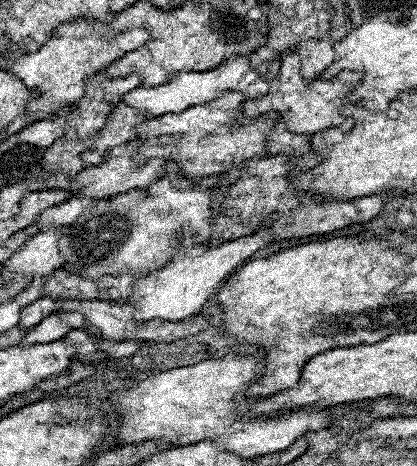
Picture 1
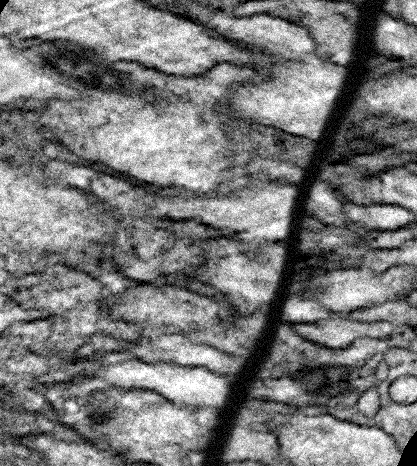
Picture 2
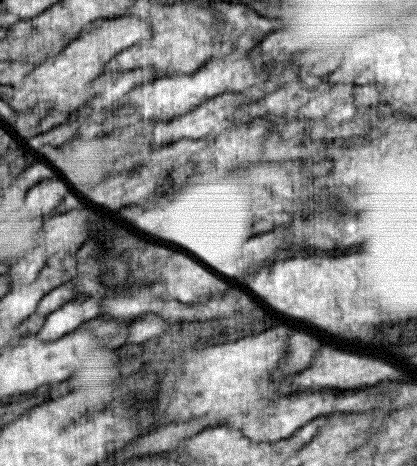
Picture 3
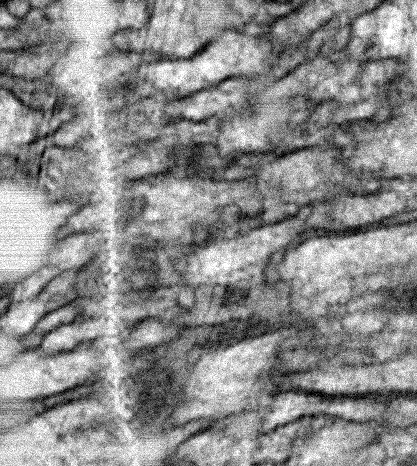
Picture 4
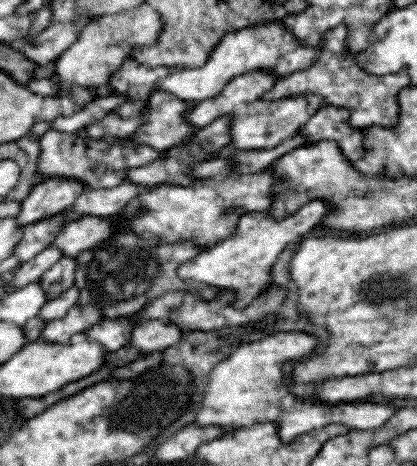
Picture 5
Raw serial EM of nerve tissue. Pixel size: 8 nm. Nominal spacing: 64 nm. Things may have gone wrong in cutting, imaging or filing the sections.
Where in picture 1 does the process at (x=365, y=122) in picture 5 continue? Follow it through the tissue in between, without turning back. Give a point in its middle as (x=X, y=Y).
(x=309, y=106)

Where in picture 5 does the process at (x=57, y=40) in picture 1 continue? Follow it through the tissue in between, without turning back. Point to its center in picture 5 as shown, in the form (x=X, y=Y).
(x=101, y=49)

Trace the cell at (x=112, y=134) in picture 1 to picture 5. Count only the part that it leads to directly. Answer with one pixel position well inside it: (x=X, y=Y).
(x=166, y=129)

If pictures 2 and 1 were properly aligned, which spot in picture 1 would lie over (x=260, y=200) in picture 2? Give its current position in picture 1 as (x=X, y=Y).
(x=200, y=291)

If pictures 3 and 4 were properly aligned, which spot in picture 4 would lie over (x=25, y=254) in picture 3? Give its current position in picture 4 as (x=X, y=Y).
(x=21, y=280)

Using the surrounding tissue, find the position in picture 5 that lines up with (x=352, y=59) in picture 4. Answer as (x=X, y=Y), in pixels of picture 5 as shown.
(x=351, y=72)

